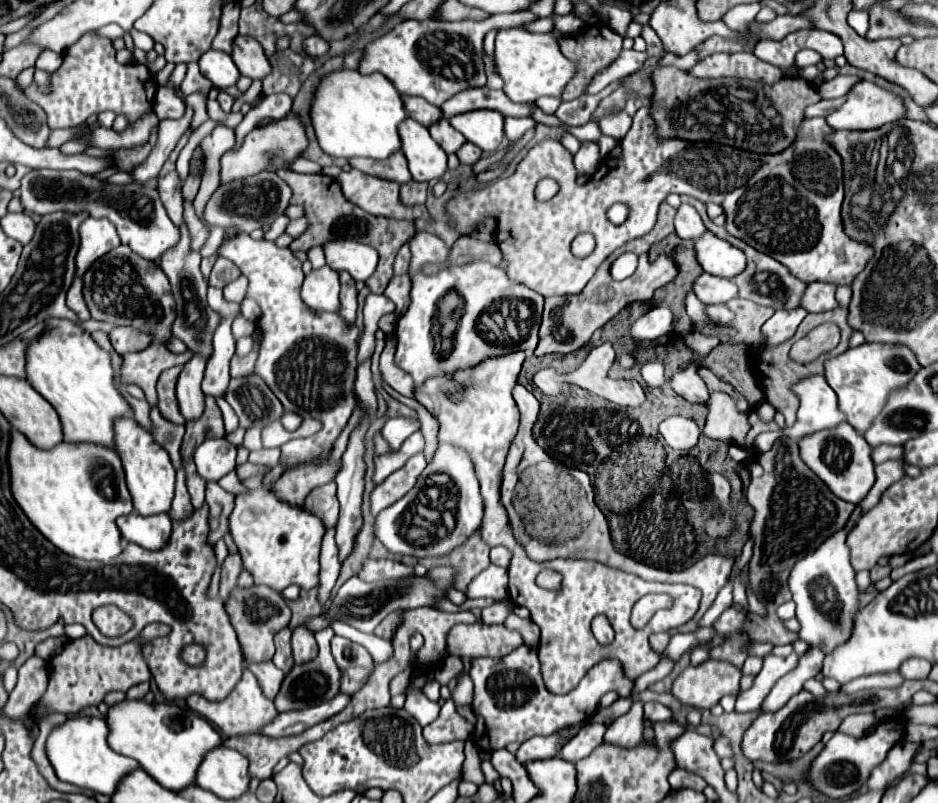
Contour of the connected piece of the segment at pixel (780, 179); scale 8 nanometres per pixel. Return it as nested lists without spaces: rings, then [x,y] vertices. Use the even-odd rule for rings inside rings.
[[[642,107],[634,115],[630,131],[620,141],[622,157],[602,159],[604,167],[598,167],[586,185],[576,185],[574,181],[570,151],[560,141],[542,141],[518,163],[514,175],[498,179],[480,191],[460,193],[446,207],[460,235],[470,233],[486,215],[496,217],[496,241],[508,263],[508,275],[540,291],[544,297],[580,293],[614,249],[654,229],[658,207],[672,191],[718,203],[724,209],[730,235],[782,261],[798,279],[806,283],[826,281],[850,285],[854,275],[870,261],[874,249],[866,243],[850,241],[842,229],[842,157],[826,139],[832,131],[824,119],[804,119],[794,143],[776,155],[758,155],[728,145],[686,143],[680,139],[662,143],[654,135],[654,121],[648,115],[648,107]],[[544,177],[554,177],[560,183],[560,193],[550,201],[538,201],[534,195],[536,183]],[[612,201],[630,203],[630,219],[626,223],[612,225],[606,219],[606,209]],[[584,231],[594,233],[596,249],[586,259],[578,259],[570,253],[570,243]]]

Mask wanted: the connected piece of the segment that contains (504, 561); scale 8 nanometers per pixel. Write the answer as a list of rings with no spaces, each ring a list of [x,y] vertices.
[[[494,547],[492,553],[490,553],[490,559],[494,565],[500,565],[500,567],[508,567],[510,559],[512,559],[512,553],[506,549],[506,547]]]

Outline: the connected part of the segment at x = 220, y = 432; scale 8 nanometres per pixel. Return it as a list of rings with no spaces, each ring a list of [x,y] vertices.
[[[206,395],[206,407],[204,413],[186,423],[186,435],[184,435],[184,449],[194,449],[198,443],[202,443],[202,439],[210,439],[210,437],[224,437],[224,423],[222,423],[222,413],[214,401],[214,397]]]

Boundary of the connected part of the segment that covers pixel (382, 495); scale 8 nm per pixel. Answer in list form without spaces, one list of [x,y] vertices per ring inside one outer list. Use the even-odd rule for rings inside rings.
[[[416,453],[414,457],[410,457],[402,469],[394,471],[384,483],[380,483],[372,491],[372,495],[370,495],[370,513],[376,517],[382,509],[390,507],[402,495],[406,495],[406,491],[410,491],[410,487],[414,487],[414,479],[418,479],[418,475],[422,473],[424,467],[426,467],[424,453]]]

